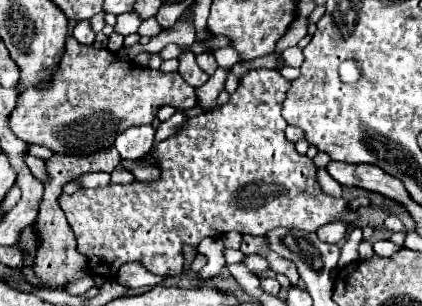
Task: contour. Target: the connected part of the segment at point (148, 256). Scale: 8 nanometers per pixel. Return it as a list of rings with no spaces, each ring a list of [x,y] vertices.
[[[258,68],[258,70],[252,70],[252,72],[246,72],[242,78],[240,78],[240,84],[236,88],[236,92],[230,96],[230,100],[226,104],[222,104],[220,108],[216,108],[214,112],[206,112],[206,114],[198,114],[194,118],[190,118],[186,122],[186,126],[182,126],[182,130],[178,130],[174,136],[162,140],[162,142],[156,142],[152,152],[146,154],[146,158],[152,158],[154,160],[154,166],[160,168],[160,178],[156,182],[132,182],[128,186],[106,186],[106,188],[94,188],[94,190],[78,190],[74,194],[62,194],[58,198],[60,202],[60,208],[64,210],[66,218],[68,218],[68,224],[76,236],[76,244],[78,244],[78,252],[82,256],[86,256],[88,260],[89,270],[96,276],[102,276],[102,278],[116,278],[116,272],[122,264],[126,262],[140,262],[146,270],[150,270],[152,274],[162,274],[162,276],[176,276],[182,272],[184,268],[184,252],[182,252],[182,246],[184,244],[192,244],[194,248],[200,244],[200,240],[208,238],[208,236],[222,236],[226,232],[240,232],[240,234],[254,234],[254,236],[264,236],[268,230],[272,228],[300,228],[300,230],[306,230],[306,232],[316,232],[320,226],[328,224],[328,222],[334,222],[336,220],[342,220],[342,222],[348,222],[352,224],[358,214],[354,210],[348,208],[346,200],[342,198],[332,198],[328,194],[324,194],[318,186],[318,180],[316,180],[316,166],[314,162],[308,158],[308,156],[300,156],[294,148],[292,142],[286,140],[284,136],[284,128],[286,128],[286,120],[282,118],[282,100],[286,96],[290,88],[290,82],[276,70],[266,70],[266,68]]]

